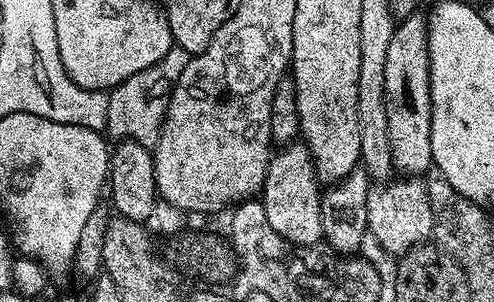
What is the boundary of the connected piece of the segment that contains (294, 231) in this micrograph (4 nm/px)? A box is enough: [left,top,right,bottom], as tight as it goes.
[260,140,323,246]

